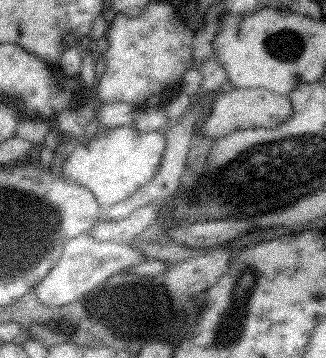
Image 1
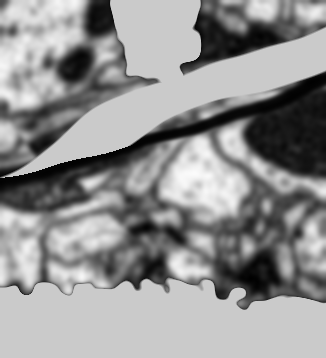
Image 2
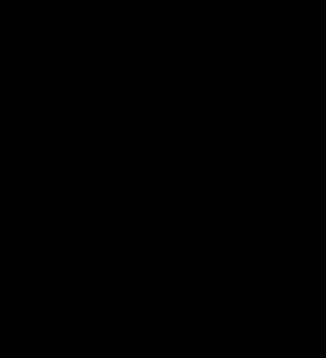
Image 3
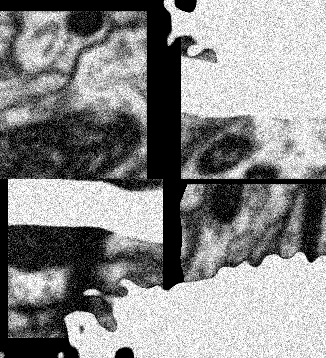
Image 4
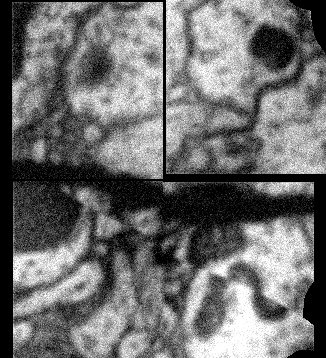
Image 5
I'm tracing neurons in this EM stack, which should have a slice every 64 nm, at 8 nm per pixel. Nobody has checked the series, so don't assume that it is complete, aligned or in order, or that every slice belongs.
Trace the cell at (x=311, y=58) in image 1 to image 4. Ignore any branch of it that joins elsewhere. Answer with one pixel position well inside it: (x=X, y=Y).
(x=58, y=23)

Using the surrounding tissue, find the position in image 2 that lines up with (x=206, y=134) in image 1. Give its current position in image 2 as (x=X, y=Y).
(x=102, y=194)

